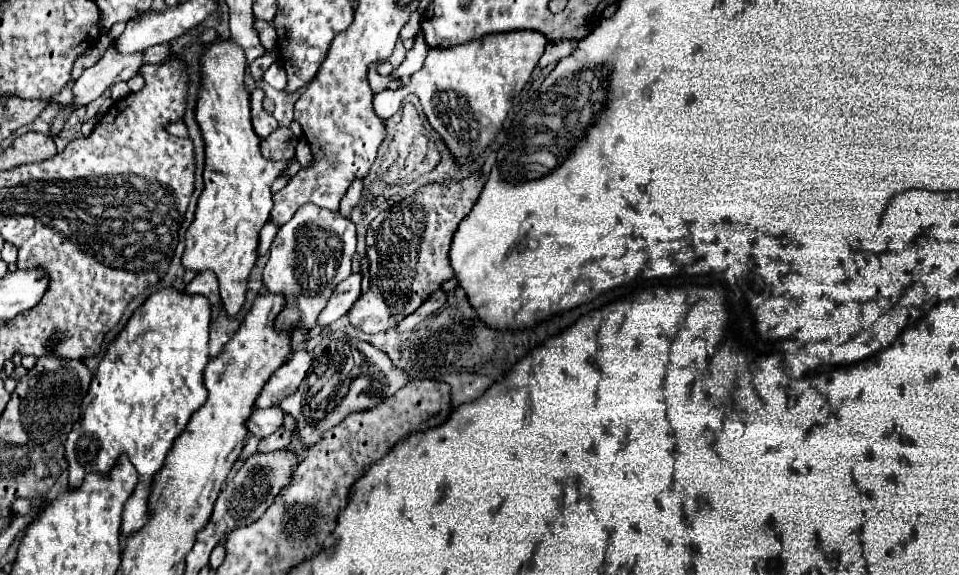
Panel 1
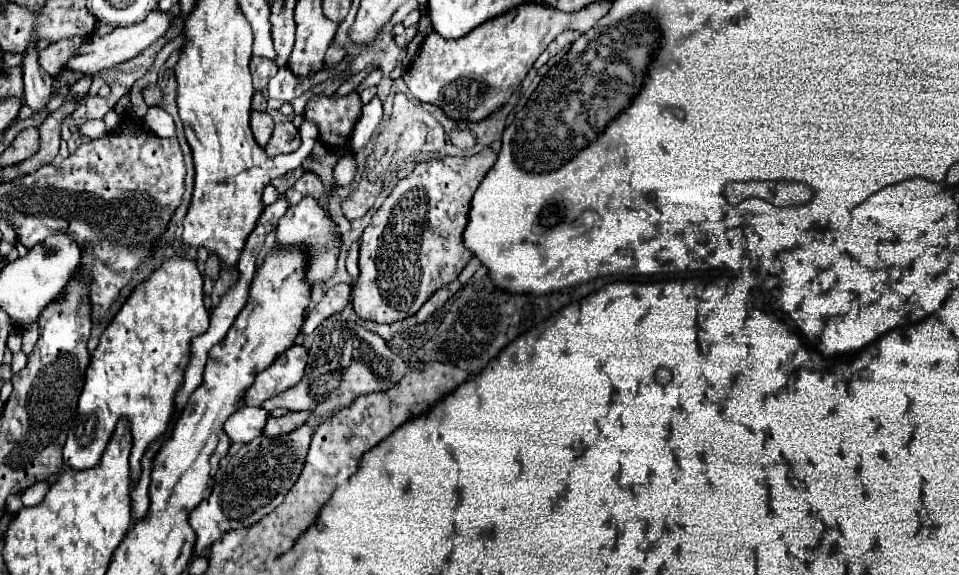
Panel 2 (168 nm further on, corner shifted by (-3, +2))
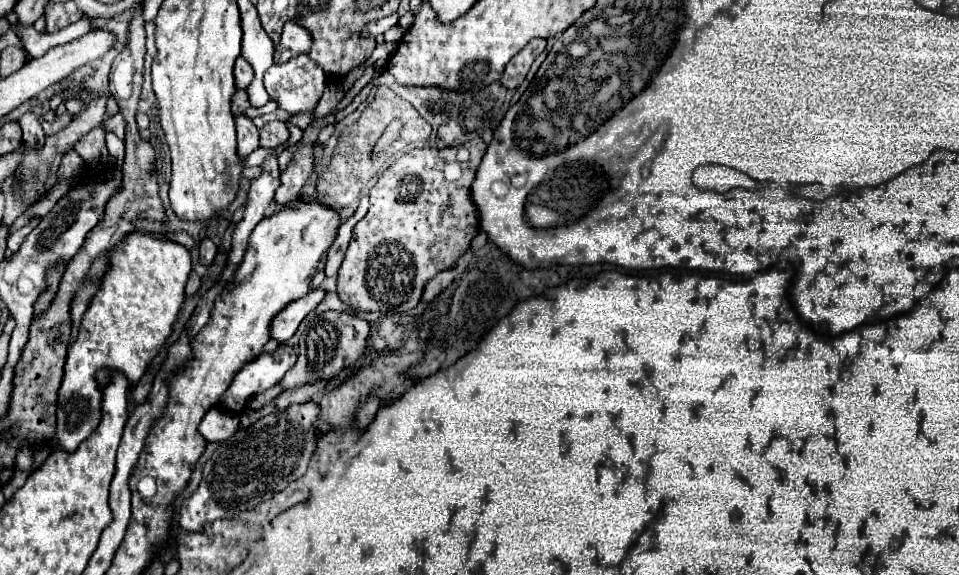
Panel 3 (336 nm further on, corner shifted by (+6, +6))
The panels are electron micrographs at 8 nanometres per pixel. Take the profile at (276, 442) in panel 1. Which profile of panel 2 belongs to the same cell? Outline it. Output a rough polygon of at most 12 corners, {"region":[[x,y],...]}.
{"region":[[309,412],[269,416],[263,434],[269,438],[287,434],[305,424]]}

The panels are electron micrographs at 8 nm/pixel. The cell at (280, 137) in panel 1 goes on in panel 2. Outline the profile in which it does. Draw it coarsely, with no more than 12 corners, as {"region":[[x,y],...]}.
{"region":[[287,120],[275,124],[265,152],[289,154],[301,146],[299,130]]}

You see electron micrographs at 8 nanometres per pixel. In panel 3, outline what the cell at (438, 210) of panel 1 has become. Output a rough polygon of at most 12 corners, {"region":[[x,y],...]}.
{"region":[[410,150],[338,272],[358,312],[408,312],[478,234],[484,154]]}

